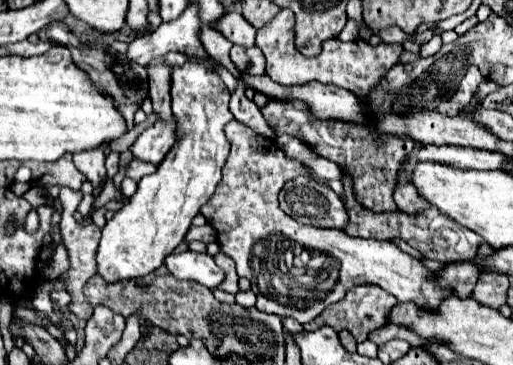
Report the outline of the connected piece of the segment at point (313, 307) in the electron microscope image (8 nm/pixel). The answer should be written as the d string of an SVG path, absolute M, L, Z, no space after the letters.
M235 119L229 121L225 131L231 143L231 151L223 167L223 179L217 185L213 197L205 205L205 219L217 231L217 241L221 243L221 251L235 261L237 275L251 281L251 291L257 295L257 305L255 305L257 309L265 313L275 313L279 317L293 317L301 325L305 325L313 321L325 307L341 301L347 289L363 283L379 285L387 293L391 293L399 303L411 301L425 311L439 309L441 301L453 295L449 287L441 287L437 283L437 273L425 269L421 261L401 251L393 241L349 237L341 229L321 229L313 225L301 225L289 215L285 215L279 209L277 195L289 179L303 173L307 175L305 167L299 161L289 159L273 139L265 139L257 135L251 127Z

